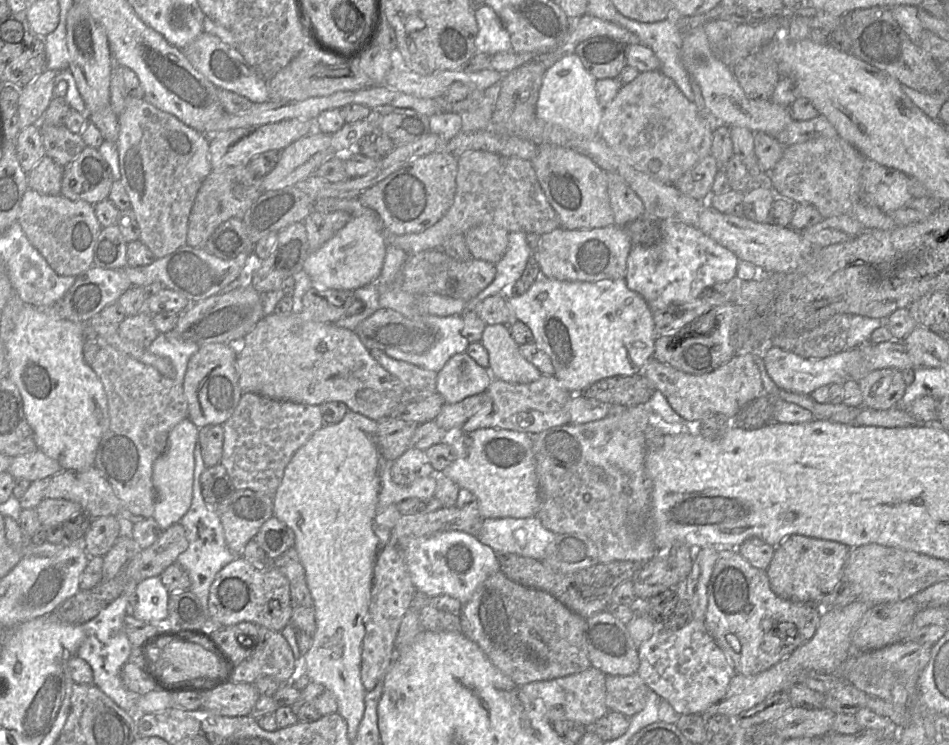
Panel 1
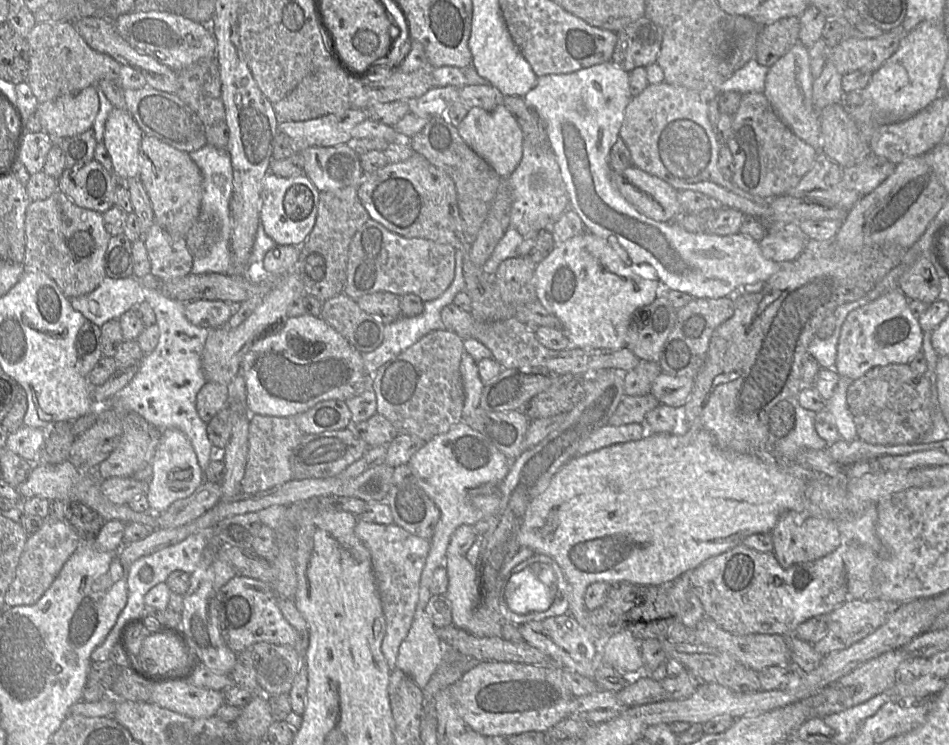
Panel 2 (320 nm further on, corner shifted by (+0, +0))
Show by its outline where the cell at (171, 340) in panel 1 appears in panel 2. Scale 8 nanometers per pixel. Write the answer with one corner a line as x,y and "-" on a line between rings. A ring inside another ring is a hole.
142,286
142,299
147,301
155,312
156,324
160,332
159,342
150,354
142,358
135,376
124,388
114,394
111,402
134,410
146,421
162,429
162,431
169,428
182,431
190,440
204,473
204,470
207,469
217,452
208,438
208,425
200,418
196,410
197,394
207,382
202,370
201,356
211,329
192,324
185,315
186,303
168,297
160,290

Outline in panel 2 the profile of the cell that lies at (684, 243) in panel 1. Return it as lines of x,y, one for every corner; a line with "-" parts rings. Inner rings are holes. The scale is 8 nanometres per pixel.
786,224
779,232
758,241
762,255
775,262
795,260
803,251
808,237
797,224

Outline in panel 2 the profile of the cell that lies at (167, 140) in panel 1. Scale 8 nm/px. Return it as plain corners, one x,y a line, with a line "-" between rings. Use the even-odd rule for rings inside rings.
154,223
143,240
152,275
160,280
173,280
191,273
193,256
186,245
186,238
173,236

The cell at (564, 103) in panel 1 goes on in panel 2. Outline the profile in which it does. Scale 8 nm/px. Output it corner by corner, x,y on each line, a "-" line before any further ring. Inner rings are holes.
606,62
569,74
540,76
523,99
544,123
569,196
569,209
577,213
588,232
607,239
615,249
623,249
633,270
643,278
659,279
664,288
688,293
693,298
717,299
733,296
746,284
765,282
780,268
781,263
765,258
759,243
743,234
720,236
689,232
674,221
658,222
647,217
621,195
611,181
608,157
619,138
625,110
633,99
627,71

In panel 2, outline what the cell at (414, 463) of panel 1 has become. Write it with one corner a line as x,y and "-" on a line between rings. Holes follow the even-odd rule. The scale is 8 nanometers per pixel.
416,481
391,485
386,502
391,509
395,525
413,535
431,540
440,511

